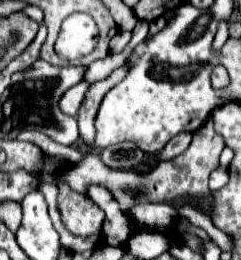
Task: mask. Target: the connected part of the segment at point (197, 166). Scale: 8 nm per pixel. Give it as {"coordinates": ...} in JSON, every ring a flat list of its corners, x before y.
{"coordinates":[[208,120,202,128,198,128,194,132,192,144,188,146,188,150,180,156,176,156,174,160,168,162,160,162,156,164,150,172,138,174,134,170,112,170,106,168,100,158,96,154,88,154,82,162,78,162,68,174,66,174,66,182,70,184,70,188,82,196,88,198,88,186,98,184,104,186,114,200,120,204,120,210,124,214,130,214,130,208,138,206,138,204,148,204,148,202,174,202,178,198,188,198,192,202,198,200,208,200,210,196,210,188,208,188,208,176,212,170,216,170,220,152,224,148,224,140,220,134,216,134,212,120]]}

